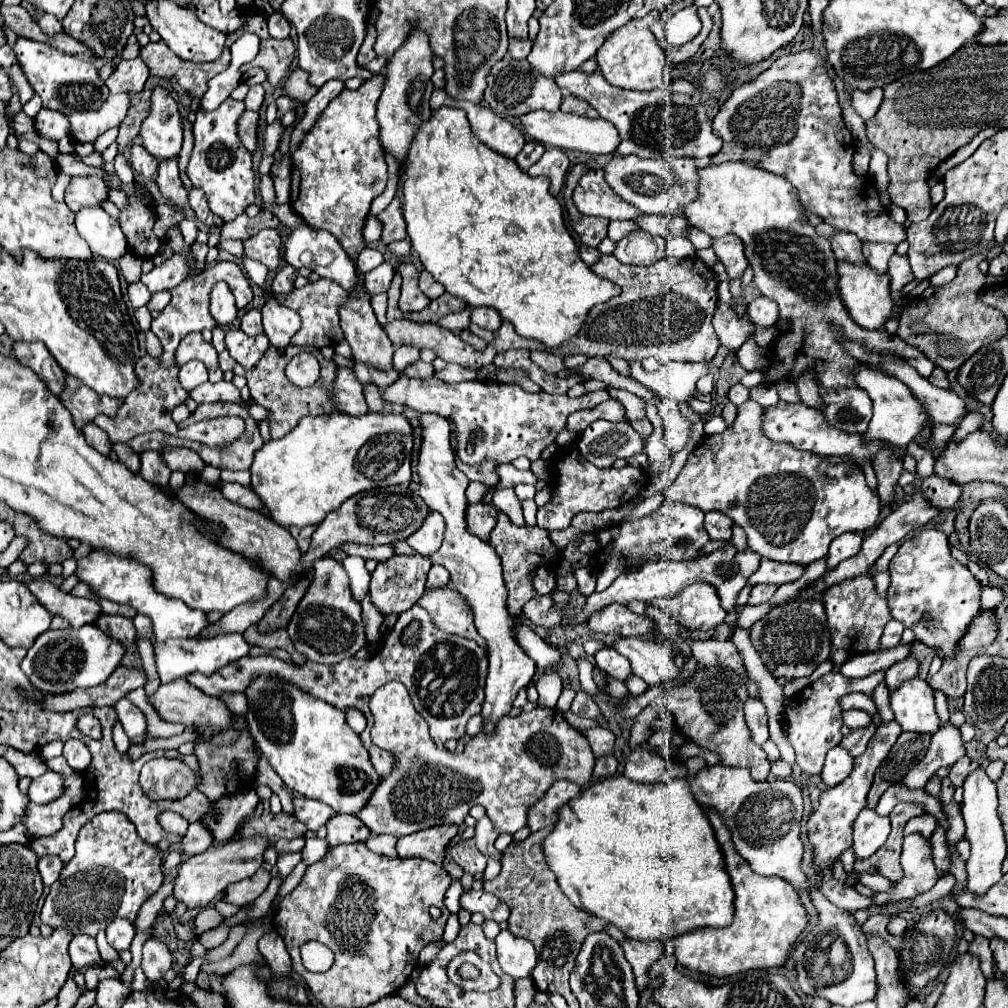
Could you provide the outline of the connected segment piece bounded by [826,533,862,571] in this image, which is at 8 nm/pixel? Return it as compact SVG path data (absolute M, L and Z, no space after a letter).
M844 533L842 537L836 537L832 543L830 543L830 551L826 555L826 565L828 565L828 571L834 569L840 561L856 555L860 551L860 545L862 545L862 535L858 533Z

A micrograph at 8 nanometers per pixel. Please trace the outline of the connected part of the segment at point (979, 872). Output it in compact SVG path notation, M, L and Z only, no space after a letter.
M976 769L964 783L964 801L962 801L962 815L966 821L966 839L972 845L972 855L966 861L968 871L968 891L974 895L986 893L994 883L1002 879L1002 861L1006 859L1006 841L1002 823L998 819L998 799L996 799L996 785L988 779L982 769Z

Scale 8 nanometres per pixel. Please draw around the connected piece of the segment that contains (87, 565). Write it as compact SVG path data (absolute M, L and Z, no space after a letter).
M94 549L88 557L78 559L78 577L90 583L92 591L102 599L112 599L122 605L134 607L138 613L144 613L152 619L156 627L156 639L166 641L170 637L196 637L204 627L208 627L206 613L200 609L188 609L184 601L164 597L156 593L152 583L152 571L148 565L138 563L132 557L120 557L116 553L108 553L104 549Z

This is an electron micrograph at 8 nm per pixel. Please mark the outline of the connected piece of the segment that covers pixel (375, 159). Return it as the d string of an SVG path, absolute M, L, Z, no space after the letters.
M374 75L360 89L344 89L335 97L316 119L314 127L304 135L304 141L292 151L292 195L290 207L298 217L302 217L310 227L322 227L330 231L340 245L346 249L348 257L356 263L360 251L366 247L362 237L362 227L370 211L370 203L384 191L388 179L388 167L384 161L384 149L380 145L380 125L376 121L376 103L382 93L384 77Z

